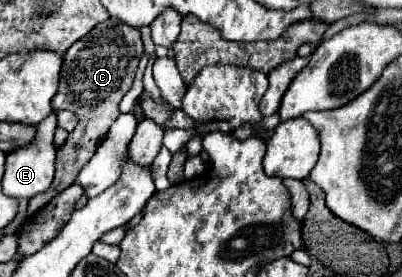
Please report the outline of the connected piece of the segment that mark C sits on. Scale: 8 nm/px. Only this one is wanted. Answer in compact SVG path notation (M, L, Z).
M119 20L97 24L87 36L77 40L65 52L65 60L61 68L61 84L59 84L59 92L53 98L53 108L71 110L81 118L81 122L69 134L67 144L57 152L55 180L51 188L41 196L35 196L33 200L29 200L29 216L31 212L37 212L39 208L43 208L43 204L47 204L57 192L71 186L77 174L81 172L81 168L89 162L89 158L93 156L93 148L89 148L89 144L97 144L109 132L109 126L113 124L113 120L119 116L117 104L133 84L141 52L143 52L143 44L141 44L139 30L129 28L129 24Z

